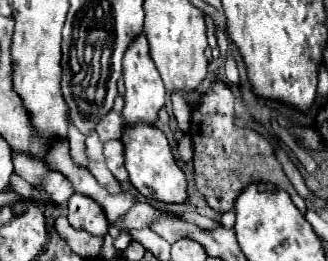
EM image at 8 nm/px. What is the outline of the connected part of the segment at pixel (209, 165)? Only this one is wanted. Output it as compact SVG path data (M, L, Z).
M215 82L211 84L211 92L201 98L201 104L193 110L191 118L191 140L195 148L193 166L195 166L195 182L207 204L217 212L229 212L235 206L235 198L249 186L251 182L271 182L273 186L285 190L293 204L305 214L307 206L303 198L295 192L293 184L285 176L273 146L251 128L237 128L233 122L233 92L227 84Z

